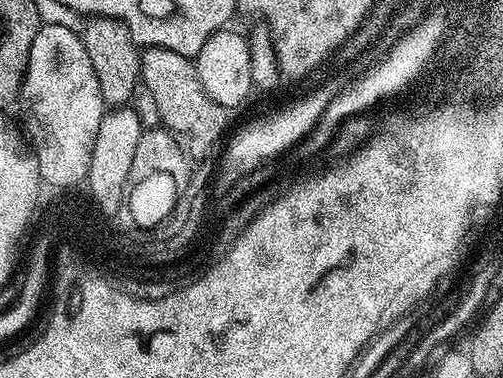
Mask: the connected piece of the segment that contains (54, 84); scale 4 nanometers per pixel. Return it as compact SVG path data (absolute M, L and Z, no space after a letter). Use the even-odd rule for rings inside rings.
M42 25L32 48L22 81L20 107L26 121L25 133L38 161L43 183L50 186L82 186L92 164L92 148L104 103L92 60L88 60L80 35L68 28Z

